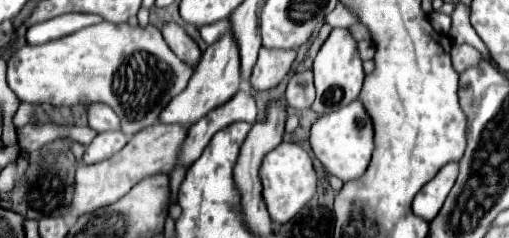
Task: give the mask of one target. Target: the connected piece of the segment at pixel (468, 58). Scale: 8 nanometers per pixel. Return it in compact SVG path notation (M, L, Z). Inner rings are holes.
M453 45L451 57L453 57L453 67L457 69L457 73L463 73L465 69L483 61L481 53L477 49L473 49L471 45Z

